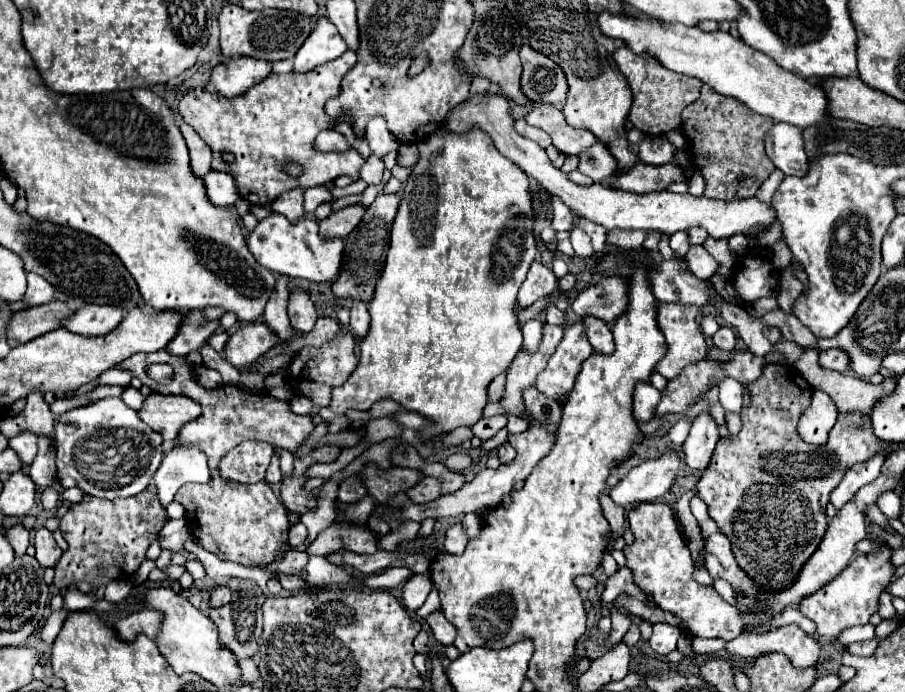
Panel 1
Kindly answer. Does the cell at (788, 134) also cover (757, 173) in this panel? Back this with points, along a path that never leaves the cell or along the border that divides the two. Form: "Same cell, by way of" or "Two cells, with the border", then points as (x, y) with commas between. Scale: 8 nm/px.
Two cells, with the border (775, 122), (766, 135), (765, 148), (767, 156), (770, 157), (776, 169)

